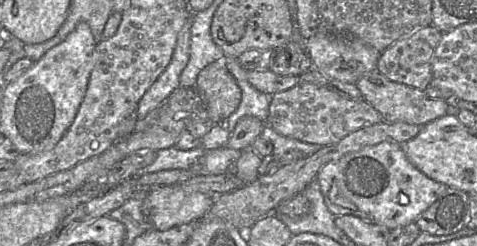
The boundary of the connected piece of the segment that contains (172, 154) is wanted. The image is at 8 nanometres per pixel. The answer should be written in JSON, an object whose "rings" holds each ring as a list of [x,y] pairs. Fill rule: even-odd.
{"rings":[[[175,145],[160,149],[155,161],[136,172],[136,176],[155,173],[161,170],[187,169],[202,157],[206,151],[202,147],[181,150]]]}

